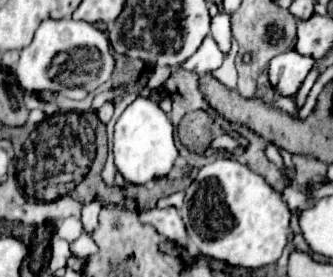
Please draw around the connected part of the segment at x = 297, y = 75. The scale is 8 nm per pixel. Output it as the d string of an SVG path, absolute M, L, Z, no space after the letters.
M292 48L270 60L268 64L270 86L276 90L276 94L296 100L298 90L312 66L314 66L314 60L310 56L300 56Z

